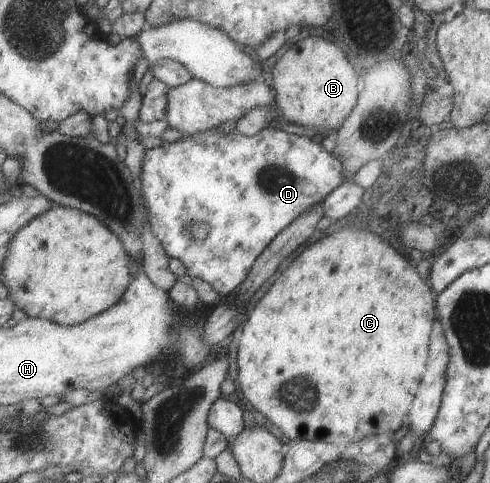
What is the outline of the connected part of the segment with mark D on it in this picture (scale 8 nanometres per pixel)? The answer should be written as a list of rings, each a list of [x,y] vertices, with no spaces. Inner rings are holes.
[[[273,126],[266,127],[263,131],[251,137],[241,135],[236,130],[227,134],[216,131],[208,134],[195,133],[195,135],[184,135],[175,142],[167,142],[161,145],[161,147],[153,147],[153,149],[147,150],[144,156],[143,169],[141,169],[141,185],[153,233],[161,240],[163,247],[171,258],[181,259],[185,263],[185,267],[187,267],[191,277],[199,277],[199,279],[209,283],[223,299],[231,297],[240,289],[240,285],[249,277],[249,273],[251,273],[253,266],[257,263],[259,255],[271,245],[271,242],[283,229],[289,227],[301,213],[305,213],[307,209],[311,209],[317,203],[327,199],[339,187],[339,184],[348,180],[345,175],[343,160],[339,159],[338,155],[333,155],[333,153],[327,151],[327,148],[323,147],[322,143],[315,143],[311,137],[287,133],[287,131],[281,131]],[[197,223],[204,223],[208,228],[208,234],[203,241],[193,237],[193,227]]]

